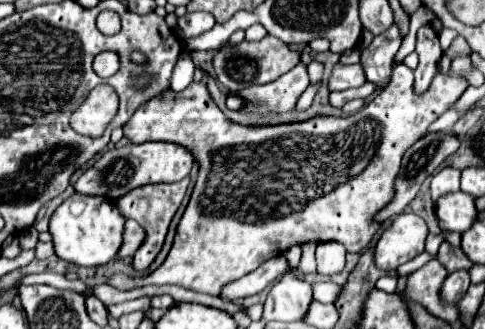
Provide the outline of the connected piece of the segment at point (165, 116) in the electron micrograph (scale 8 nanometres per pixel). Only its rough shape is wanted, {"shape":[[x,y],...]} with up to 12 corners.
{"shape":[[398,64],[360,112],[242,126],[206,80],[124,124],[200,164],[164,264],[220,288],[364,250],[404,152],[466,90]]}

